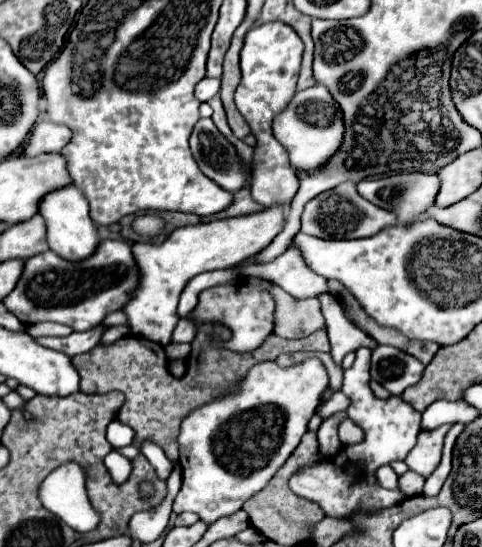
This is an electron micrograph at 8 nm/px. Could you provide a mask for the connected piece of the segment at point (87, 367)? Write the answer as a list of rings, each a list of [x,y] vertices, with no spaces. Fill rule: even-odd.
[[[199,326],[197,336],[193,340],[193,350],[187,358],[187,372],[183,378],[171,378],[165,366],[165,354],[157,356],[151,348],[151,342],[145,338],[121,338],[113,344],[99,344],[93,350],[79,354],[73,358],[77,372],[81,376],[81,392],[85,394],[105,394],[111,390],[119,390],[125,394],[125,402],[119,408],[119,422],[131,426],[137,434],[135,444],[139,446],[143,440],[153,440],[163,446],[169,460],[179,458],[179,424],[189,414],[207,402],[223,396],[231,386],[245,378],[247,370],[259,362],[275,360],[279,354],[297,351],[330,352],[330,342],[326,327],[303,338],[303,340],[285,340],[275,334],[267,338],[263,346],[249,354],[237,354],[227,348],[217,348],[211,344],[211,338],[217,336],[223,342],[229,340],[229,330],[223,326]],[[265,346],[273,346],[273,350],[265,350]]]

